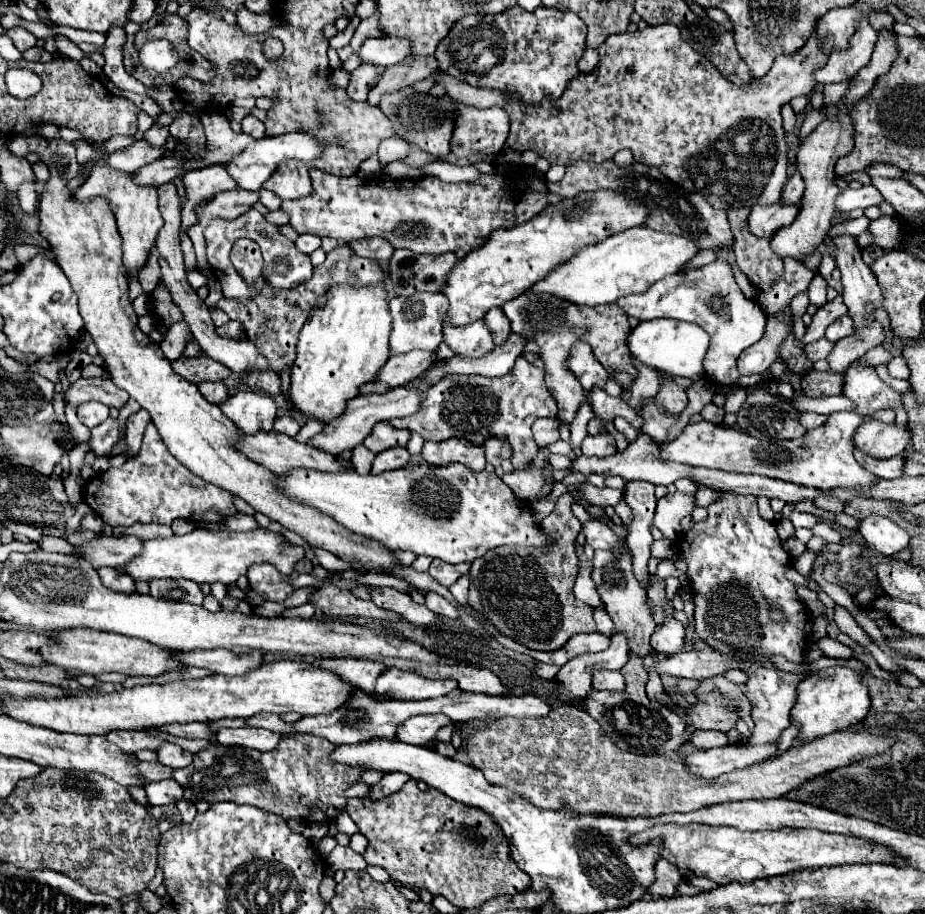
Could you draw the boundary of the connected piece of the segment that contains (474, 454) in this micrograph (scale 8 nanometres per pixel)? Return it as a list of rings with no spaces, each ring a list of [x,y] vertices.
[[[448,439],[446,443],[424,443],[422,449],[424,461],[430,465],[448,465],[448,463],[464,463],[472,471],[482,471],[486,467],[482,447],[474,447],[464,439]]]

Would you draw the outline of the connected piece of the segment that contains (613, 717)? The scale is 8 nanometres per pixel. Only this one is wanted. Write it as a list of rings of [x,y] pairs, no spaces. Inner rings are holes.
[[[630,655],[628,665],[622,669],[626,677],[624,691],[604,691],[604,697],[598,697],[598,691],[590,691],[586,697],[586,711],[602,723],[602,729],[612,735],[614,741],[620,741],[620,747],[626,751],[638,751],[646,755],[658,755],[664,751],[676,751],[688,737],[686,721],[682,721],[674,711],[664,707],[658,701],[650,701],[646,695],[648,673],[644,669],[644,659]]]

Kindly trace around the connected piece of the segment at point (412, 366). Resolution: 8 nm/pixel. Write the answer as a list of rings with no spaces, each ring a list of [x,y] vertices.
[[[410,351],[410,355],[392,355],[386,365],[378,371],[376,381],[386,383],[388,387],[400,387],[422,375],[428,367],[432,367],[434,353],[422,355],[422,351]]]

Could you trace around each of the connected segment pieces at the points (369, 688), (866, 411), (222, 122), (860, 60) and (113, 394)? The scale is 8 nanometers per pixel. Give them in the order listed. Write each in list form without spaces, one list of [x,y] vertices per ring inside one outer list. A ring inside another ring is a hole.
[[[340,657],[322,659],[320,667],[326,669],[326,671],[336,673],[348,685],[352,685],[352,687],[356,687],[358,691],[364,691],[364,693],[372,693],[374,691],[374,679],[378,677],[378,673],[382,673],[386,669],[378,661],[340,659]]]
[[[862,361],[852,363],[844,373],[842,395],[854,401],[854,413],[862,417],[868,417],[882,409],[892,409],[898,425],[908,424],[908,413],[902,405],[900,393],[878,377],[874,365],[864,365]]]
[[[204,113],[200,121],[206,121],[206,147],[208,153],[202,159],[202,165],[210,163],[228,163],[232,157],[240,155],[250,143],[256,143],[252,135],[234,133],[230,121],[218,113]]]
[[[860,19],[858,29],[850,39],[850,47],[842,51],[834,49],[826,65],[820,69],[814,69],[816,83],[838,83],[854,77],[854,73],[860,71],[870,61],[876,39],[878,39],[878,33],[870,27],[868,19]]]
[[[78,379],[70,385],[70,389],[64,391],[64,403],[66,405],[82,405],[86,401],[100,401],[108,407],[120,409],[128,401],[128,393],[118,389],[112,379]]]

